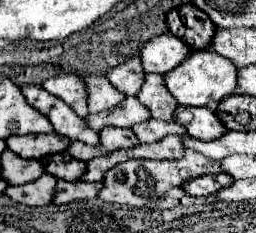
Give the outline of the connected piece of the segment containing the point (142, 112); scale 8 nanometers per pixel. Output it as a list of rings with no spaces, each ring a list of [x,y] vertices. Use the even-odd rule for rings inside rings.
[[[126,97],[120,105],[116,105],[116,109],[112,111],[104,111],[104,113],[88,113],[88,117],[84,119],[86,125],[90,125],[90,129],[102,129],[106,125],[116,125],[116,127],[132,127],[136,123],[148,121],[148,109],[144,105],[140,105],[140,101],[136,101],[136,97]]]

